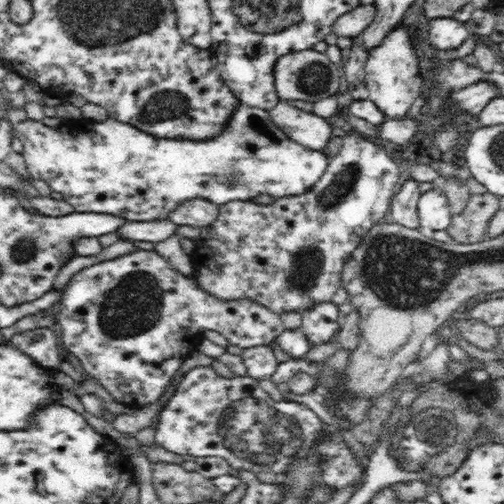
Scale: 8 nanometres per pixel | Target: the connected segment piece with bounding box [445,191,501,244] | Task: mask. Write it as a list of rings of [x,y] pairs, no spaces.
[[[488,191],[471,195],[467,208],[453,216],[452,223],[445,231],[454,243],[476,244],[484,241],[490,220],[500,210],[500,199],[496,195]]]

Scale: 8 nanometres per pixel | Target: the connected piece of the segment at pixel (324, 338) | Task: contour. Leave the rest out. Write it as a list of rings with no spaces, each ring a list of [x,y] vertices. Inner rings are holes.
[[[322,301],[301,312],[301,329],[312,342],[312,347],[334,340],[338,325],[338,305]]]

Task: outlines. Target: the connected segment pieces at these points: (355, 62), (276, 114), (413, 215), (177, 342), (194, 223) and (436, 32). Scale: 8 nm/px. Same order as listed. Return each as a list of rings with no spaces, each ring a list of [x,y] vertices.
[[[359,36],[352,38],[350,55],[346,63],[341,66],[344,78],[348,81],[348,92],[355,100],[362,101],[369,99],[369,91],[366,87],[366,59],[368,51],[364,49]]]
[[[282,100],[269,114],[286,137],[306,149],[320,151],[332,137],[333,127],[324,118],[299,110],[290,102]]]
[[[406,177],[400,191],[393,196],[390,206],[392,220],[408,229],[420,229],[418,199],[422,193],[418,189],[418,183],[418,181]]]
[[[136,249],[134,252],[124,254],[124,256],[119,256],[112,260],[105,260],[104,262],[83,268],[80,272],[74,274],[62,289],[61,297],[59,298],[59,308],[60,312],[56,316],[57,322],[60,322],[63,344],[72,359],[88,372],[88,374],[91,374],[100,381],[100,384],[104,388],[104,393],[108,394],[110,399],[114,399],[133,408],[148,405],[150,402],[158,400],[164,392],[164,388],[170,384],[176,371],[180,368],[182,356],[188,356],[188,340],[194,338],[194,334],[200,334],[202,330],[216,330],[216,332],[220,332],[220,334],[223,334],[224,337],[228,339],[229,344],[234,344],[245,349],[253,346],[269,345],[286,330],[282,323],[282,318],[278,313],[274,313],[274,311],[248,298],[226,301],[218,299],[214,297],[214,295],[210,295],[210,293],[204,291],[204,289],[196,283],[195,277],[186,277],[186,275],[182,275],[182,273],[174,270],[173,267],[170,266],[170,263],[155,250],[146,251]]]
[[[193,198],[181,203],[176,210],[170,212],[169,218],[178,227],[186,225],[202,229],[218,218],[218,206],[206,199]]]
[[[453,16],[432,19],[429,25],[430,42],[434,44],[436,49],[440,50],[458,48],[471,34],[465,23],[456,20]]]

